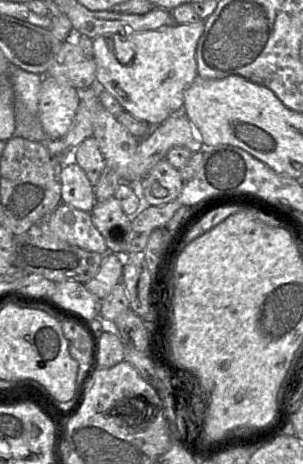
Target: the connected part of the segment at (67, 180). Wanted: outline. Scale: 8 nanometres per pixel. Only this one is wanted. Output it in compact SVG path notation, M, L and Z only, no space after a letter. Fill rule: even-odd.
M73 160L64 163L61 171L62 203L91 212L96 203L94 187L84 170Z

